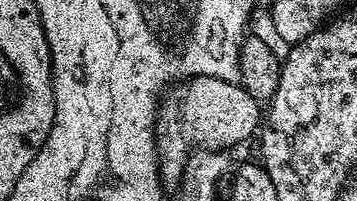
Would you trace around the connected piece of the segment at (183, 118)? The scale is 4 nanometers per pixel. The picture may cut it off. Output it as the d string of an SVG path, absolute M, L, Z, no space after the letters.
M213 73L187 78L171 86L169 91L161 100L154 121L158 174L166 185L181 181L182 170L185 167L187 170L195 149L227 149L226 147L234 147L253 135L255 138L264 119L263 108L246 90L237 82L217 79Z

